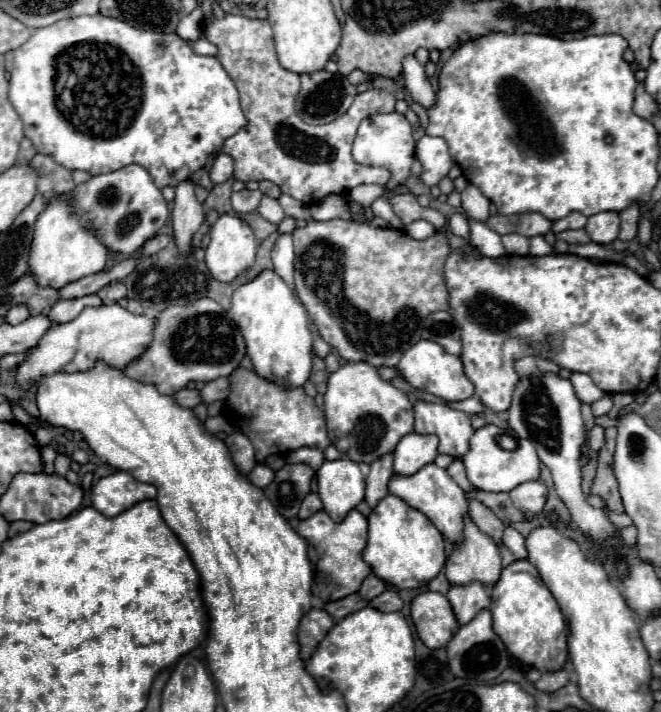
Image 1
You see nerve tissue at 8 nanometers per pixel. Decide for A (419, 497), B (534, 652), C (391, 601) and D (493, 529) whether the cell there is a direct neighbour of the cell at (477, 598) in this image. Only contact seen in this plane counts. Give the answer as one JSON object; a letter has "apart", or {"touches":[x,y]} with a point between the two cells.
{"A":"apart","B":{"touches":[490,597]},"C":"apart","D":"apart"}

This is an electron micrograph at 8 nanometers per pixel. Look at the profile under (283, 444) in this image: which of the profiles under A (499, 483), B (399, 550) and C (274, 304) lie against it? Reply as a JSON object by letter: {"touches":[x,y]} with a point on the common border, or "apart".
{"A":"apart","B":"apart","C":{"touches":[275,381]}}

